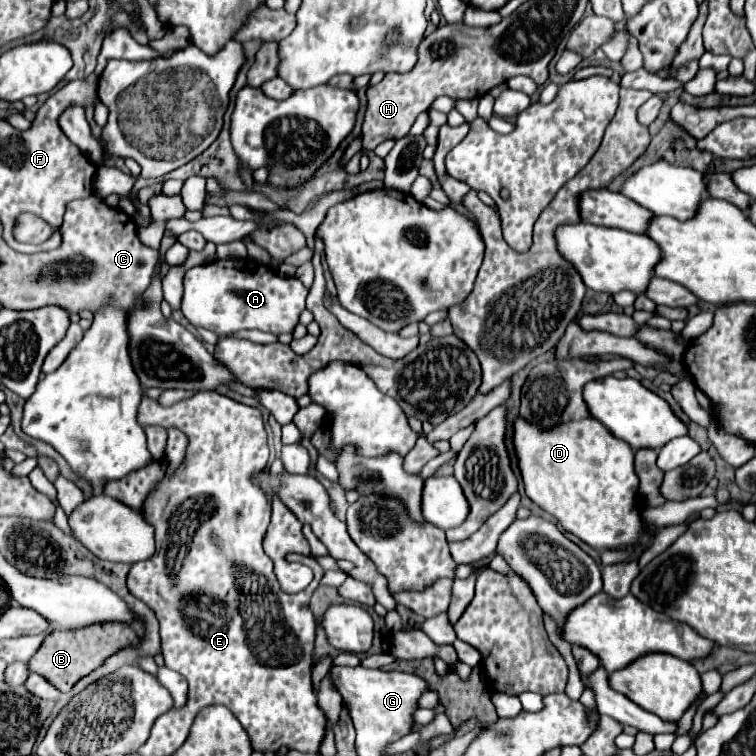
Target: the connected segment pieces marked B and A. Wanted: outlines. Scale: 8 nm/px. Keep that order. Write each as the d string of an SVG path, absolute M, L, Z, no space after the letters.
M102 624L102 626L90 626L90 628L80 628L80 630L54 630L52 634L46 636L42 642L40 650L32 656L30 660L30 672L38 672L44 678L48 678L60 692L68 692L74 688L74 684L100 668L110 656L116 652L128 648L128 646L138 646L138 636L126 626L126 624Z
M214 260L210 264L186 270L182 312L194 328L206 328L220 336L234 334L240 330L262 330L280 336L294 332L294 326L298 324L302 310L306 308L306 296L308 288L298 278L280 278L264 264L252 260Z

